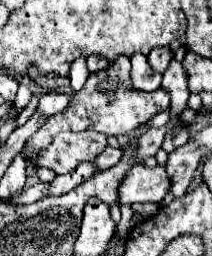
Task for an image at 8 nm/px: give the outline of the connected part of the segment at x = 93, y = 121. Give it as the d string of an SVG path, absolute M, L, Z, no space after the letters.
M115 58L115 62L111 62L109 68L89 74L85 86L73 94L71 106L67 106L67 110L63 110L51 118L47 118L47 122L29 138L29 142L23 148L23 156L27 160L31 156L37 156L37 152L47 148L51 144L53 136L63 130L73 130L73 132L95 130L95 132L103 132L107 136L121 136L121 134L133 132L135 128L147 124L151 120L151 116L163 112L169 106L169 92L165 92L163 88L155 90L155 94L147 94L143 90L133 90L129 70L131 70L129 58Z

